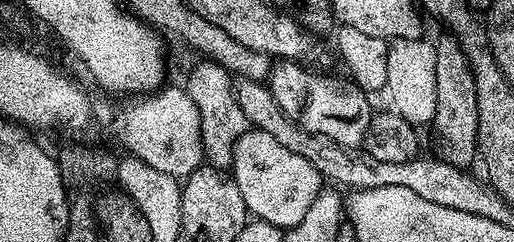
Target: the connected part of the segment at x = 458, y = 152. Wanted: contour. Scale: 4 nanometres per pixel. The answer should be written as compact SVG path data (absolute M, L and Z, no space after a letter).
M451 34L435 40L435 90L437 105L431 125L437 131L437 144L441 147L440 159L455 168L468 169L472 160L478 159L477 135L479 134L479 98L475 94L475 74L467 62L467 54Z

